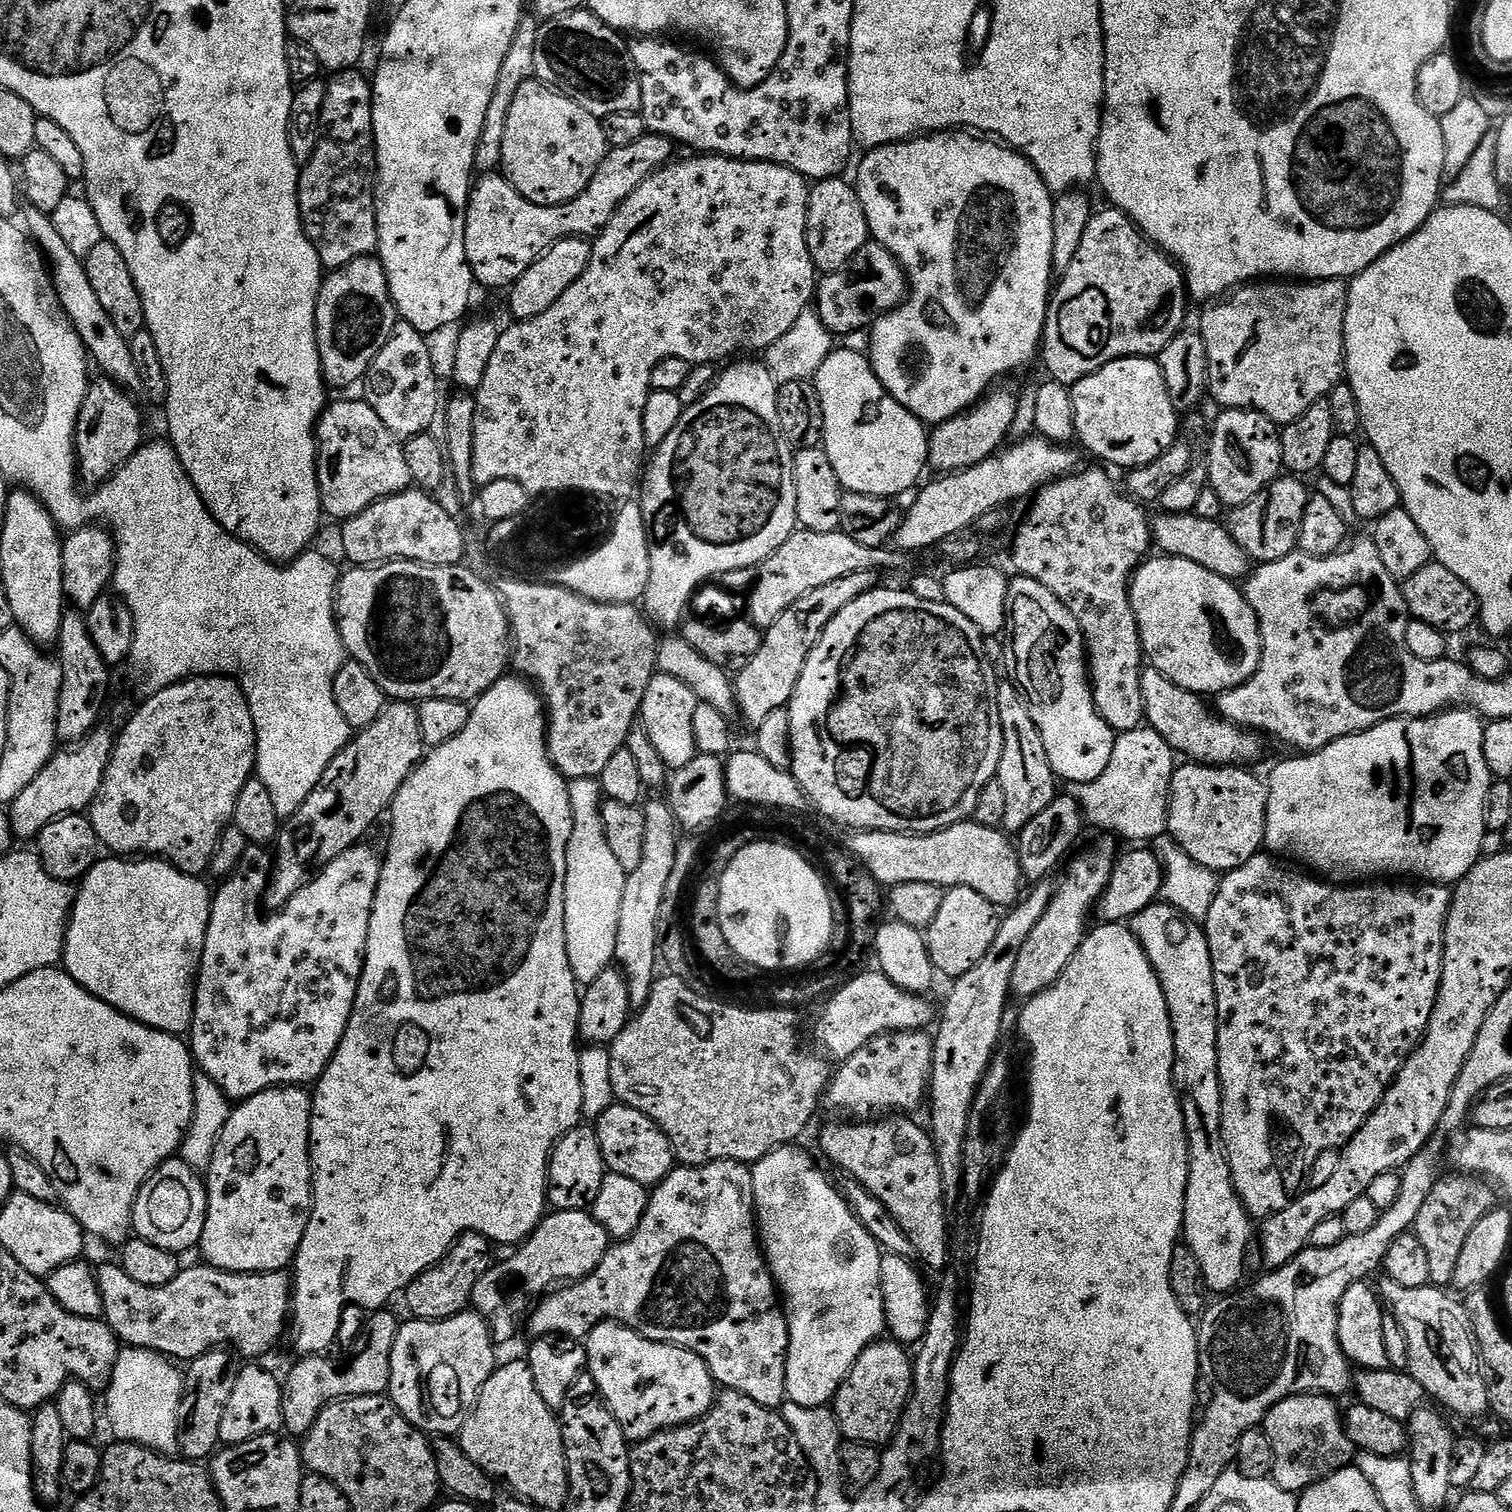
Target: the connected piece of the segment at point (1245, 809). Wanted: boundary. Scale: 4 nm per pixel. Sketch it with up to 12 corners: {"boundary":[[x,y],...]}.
{"boundary":[[1184,762],[1167,835],[1212,872],[1264,848],[1268,790],[1240,766]]}

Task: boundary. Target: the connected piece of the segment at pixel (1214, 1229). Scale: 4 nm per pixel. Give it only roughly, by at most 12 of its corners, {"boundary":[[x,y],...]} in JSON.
{"boundary":[[1197,921],[1130,927],[1172,1019],[1188,1185],[1209,1293],[1245,1283],[1254,1220],[1222,1138],[1218,1006]]}

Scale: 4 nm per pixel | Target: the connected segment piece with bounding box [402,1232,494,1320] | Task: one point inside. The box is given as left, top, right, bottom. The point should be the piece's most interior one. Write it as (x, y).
(446, 1289)

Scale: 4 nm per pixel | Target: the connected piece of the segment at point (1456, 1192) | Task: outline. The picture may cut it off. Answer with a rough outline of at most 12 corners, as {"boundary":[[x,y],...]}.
{"boundary":[[1445,1175],[1414,1229],[1430,1281],[1452,1284],[1470,1230],[1493,1203],[1489,1181]]}

